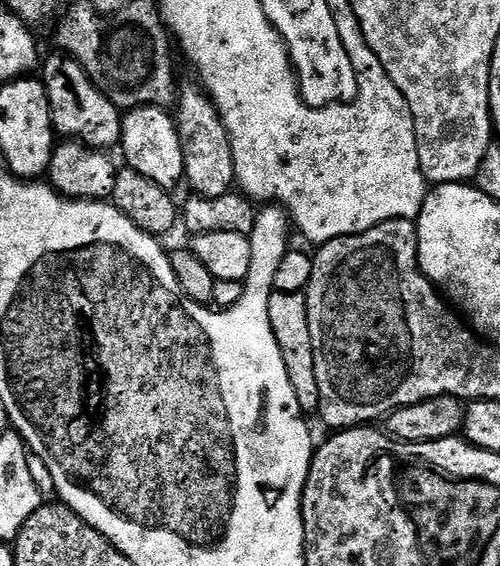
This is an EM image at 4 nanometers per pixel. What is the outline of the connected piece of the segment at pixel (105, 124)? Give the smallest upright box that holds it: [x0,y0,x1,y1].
[41,53,123,149]

